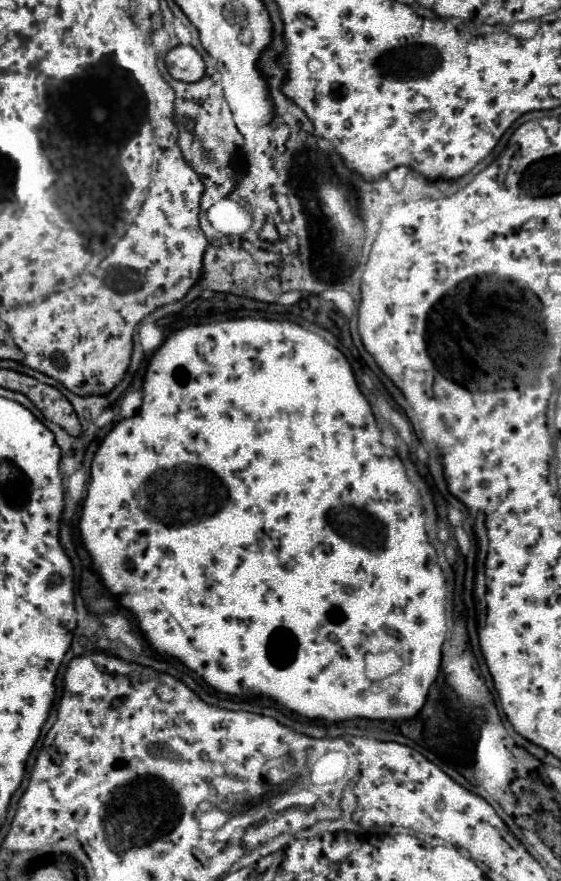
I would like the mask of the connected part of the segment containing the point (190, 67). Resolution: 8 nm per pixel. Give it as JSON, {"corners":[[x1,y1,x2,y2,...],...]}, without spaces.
{"corners":[[177,45,173,51,169,51,165,63,171,77,179,81,199,81,205,75,205,63,191,45]]}

